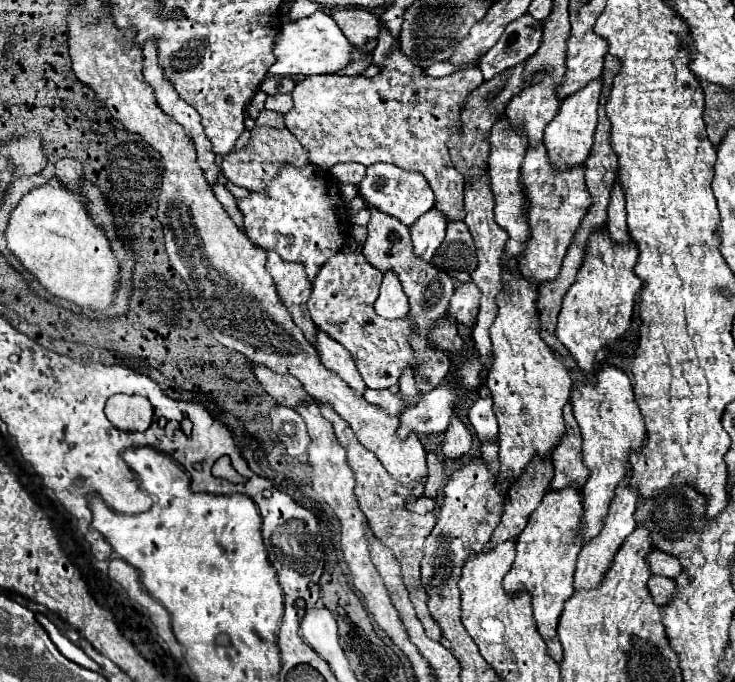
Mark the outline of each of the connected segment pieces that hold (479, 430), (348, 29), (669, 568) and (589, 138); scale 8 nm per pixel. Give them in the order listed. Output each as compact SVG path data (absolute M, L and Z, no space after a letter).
M482 396L480 400L476 400L476 404L468 412L468 418L480 442L490 442L498 438L498 422L492 410L490 396Z
M336 8L332 10L334 22L350 38L350 42L362 50L368 38L376 38L380 32L378 20L366 8Z
M654 550L650 554L650 570L652 574L676 580L678 574L682 574L682 564L678 564L678 558L672 558L672 554Z
M596 78L594 82L588 82L586 88L570 94L570 98L564 98L558 114L546 126L544 142L546 142L546 150L550 152L550 160L556 168L564 170L566 166L586 162L586 158L592 150L592 144L594 144L594 130L596 130L596 122L598 122L600 94L602 94L602 78Z

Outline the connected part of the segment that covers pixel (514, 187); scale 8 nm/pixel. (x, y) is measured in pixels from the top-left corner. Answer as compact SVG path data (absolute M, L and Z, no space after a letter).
M502 118L498 122L498 126L492 128L490 132L490 156L488 156L488 172L490 172L490 180L492 180L492 192L494 192L494 200L496 200L496 222L510 234L510 240L506 244L506 256L518 258L518 254L522 252L524 242L530 238L528 232L528 224L526 218L522 216L524 206L526 206L526 198L522 194L522 184L520 184L520 164L526 152L526 138L524 134L518 134L518 130L514 130L510 126L510 122L506 118Z

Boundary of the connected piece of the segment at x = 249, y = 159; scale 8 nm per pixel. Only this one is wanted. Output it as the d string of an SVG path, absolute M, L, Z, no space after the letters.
M264 110L262 128L258 128L258 118L256 118L256 126L252 128L250 142L242 150L224 156L222 172L232 184L246 188L250 192L258 192L258 190L266 188L266 182L274 180L284 166L306 168L310 164L306 158L306 150L300 146L298 138L290 136L290 130L286 130L286 124L282 122L282 118L284 118L284 114L280 114L280 112Z

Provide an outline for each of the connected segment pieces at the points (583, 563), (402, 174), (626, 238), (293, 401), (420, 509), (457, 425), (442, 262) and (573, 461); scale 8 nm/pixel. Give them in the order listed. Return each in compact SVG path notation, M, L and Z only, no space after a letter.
M624 480L618 488L616 488L616 498L612 500L610 504L610 510L608 510L608 516L604 520L604 528L600 530L600 534L586 542L586 546L582 546L582 552L578 554L578 564L576 564L576 574L574 574L574 588L580 590L580 588L594 588L600 584L604 572L608 570L612 558L614 558L614 552L620 548L622 540L626 538L626 534L630 534L636 526L636 520L634 520L634 512L636 512L636 502L638 502L638 496L634 490L628 488L628 482Z
M394 164L368 166L368 172L364 180L358 184L358 188L360 188L360 196L364 198L364 202L370 202L382 212L388 212L390 216L398 218L406 226L414 224L422 214L426 214L434 206L434 192L430 190L430 184L426 182L426 178L422 178L422 174L418 172L408 172Z
M616 178L614 186L612 186L612 198L610 198L610 206L608 206L608 234L612 238L612 242L616 244L630 244L630 234L626 228L626 196L622 190L620 180Z
M254 366L254 374L256 374L258 382L264 386L264 390L282 406L296 410L298 404L312 402L308 392L302 388L302 384L292 376L276 374L276 372L268 370L266 366Z
M422 496L418 502L410 502L406 508L408 508L408 510L416 510L418 514L426 514L426 512L432 512L436 506L438 506L438 504L436 504L436 498L426 498L426 496Z
M452 418L450 428L446 430L444 446L442 446L444 456L456 460L470 450L470 444L472 444L472 434L468 432L468 428L458 418Z
M452 220L440 250L434 254L434 266L444 270L450 278L464 284L476 270L478 258L474 250L474 238L464 220Z
M570 402L564 406L564 422L566 422L566 436L552 452L552 464L554 464L552 490L560 490L570 482L580 482L580 486L584 486L588 478L588 468L582 464L580 428L574 420Z

